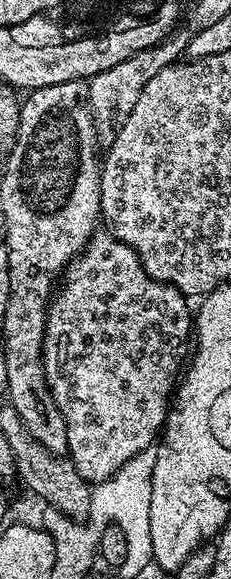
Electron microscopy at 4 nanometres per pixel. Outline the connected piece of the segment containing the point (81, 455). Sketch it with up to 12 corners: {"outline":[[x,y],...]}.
{"outline":[[95,232],[46,312],[87,483],[159,440],[192,309]]}

